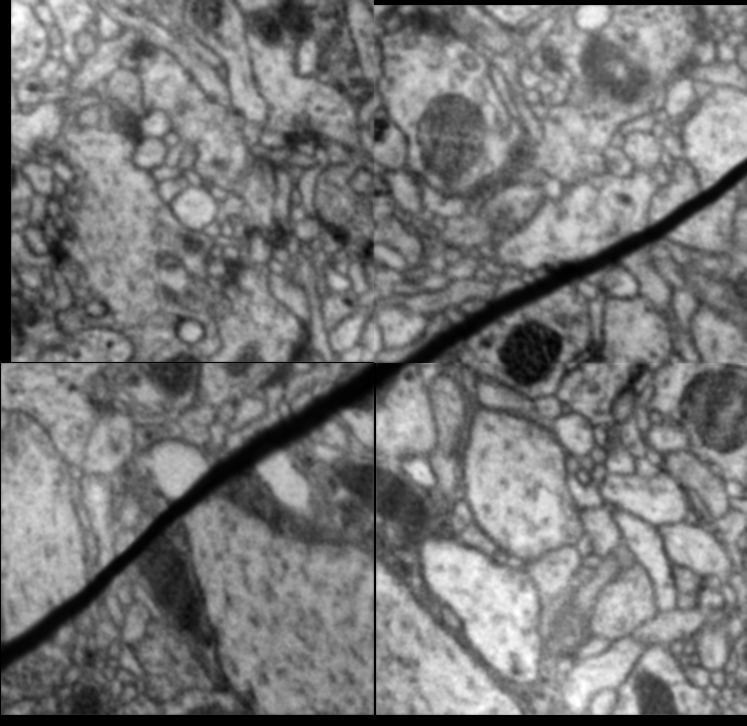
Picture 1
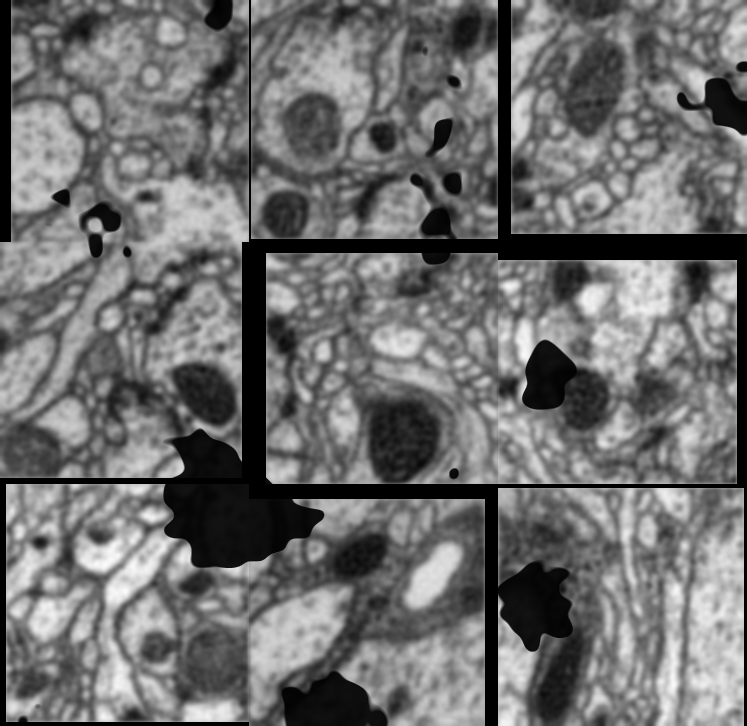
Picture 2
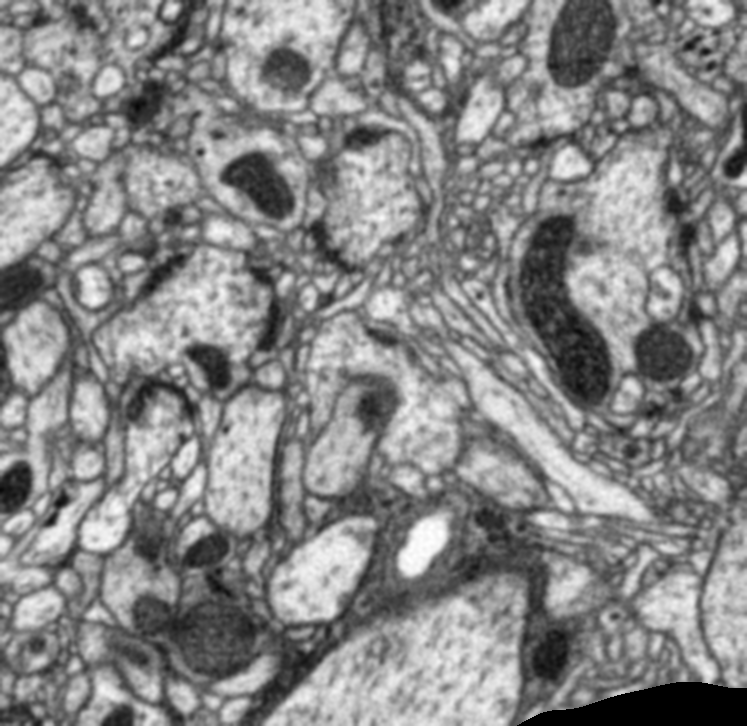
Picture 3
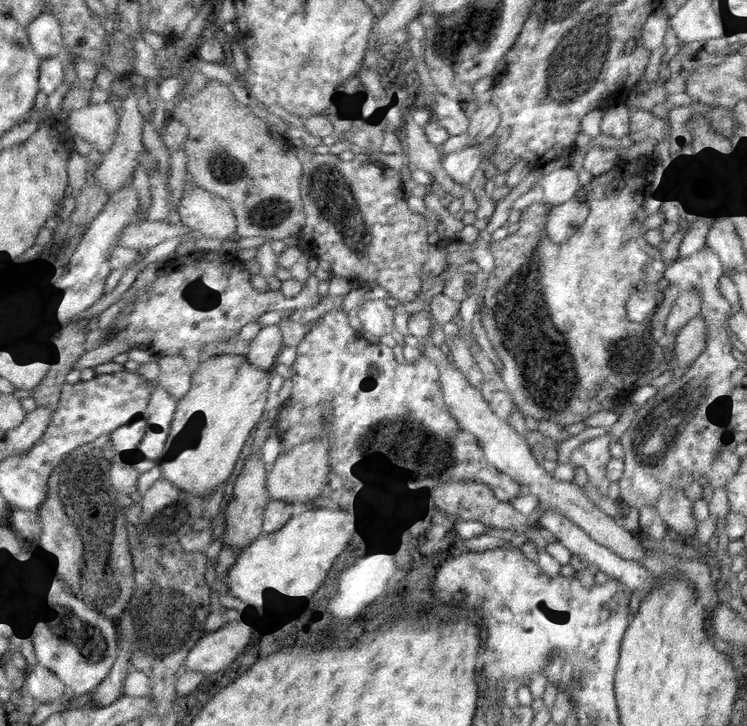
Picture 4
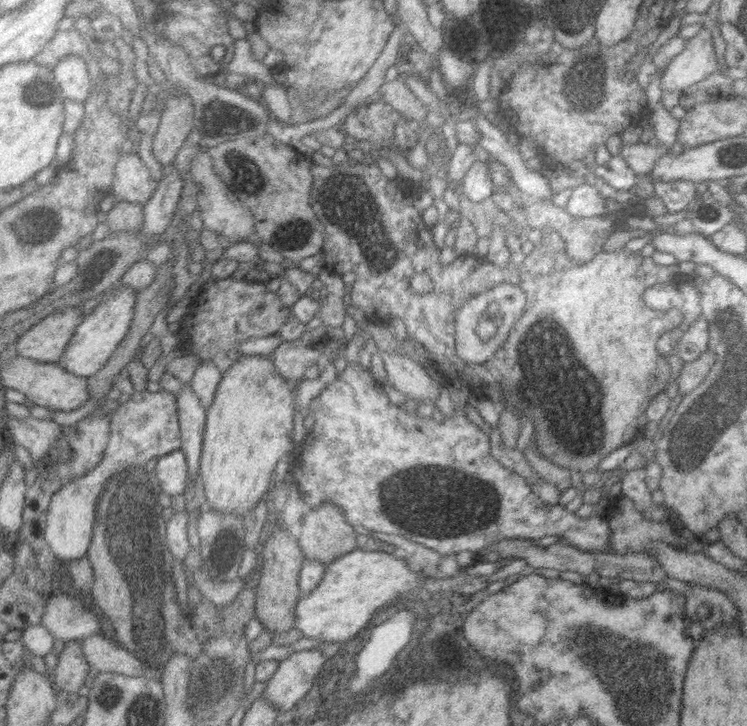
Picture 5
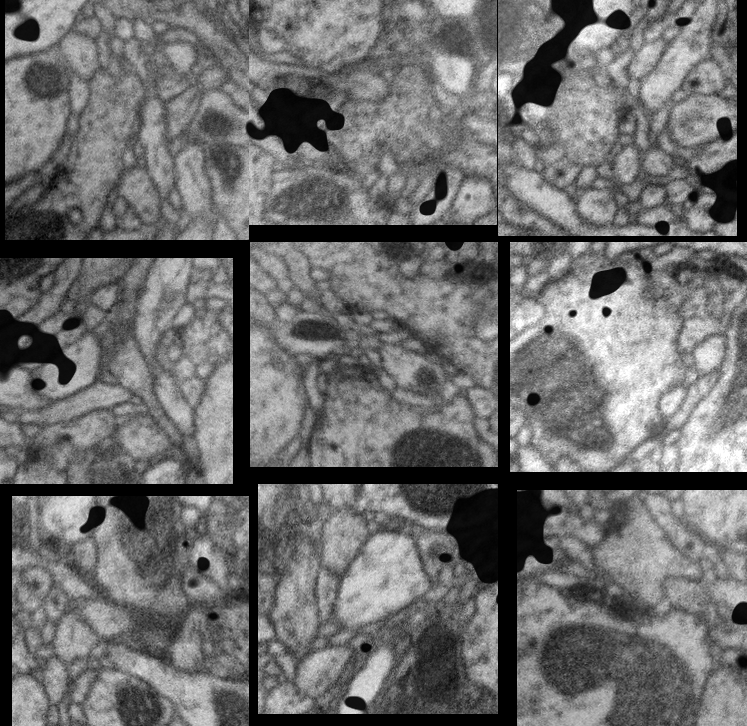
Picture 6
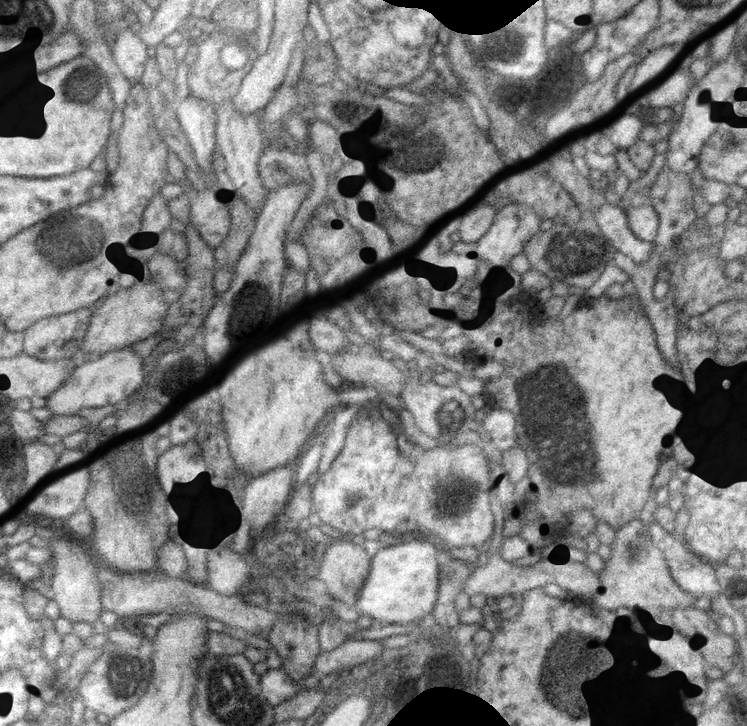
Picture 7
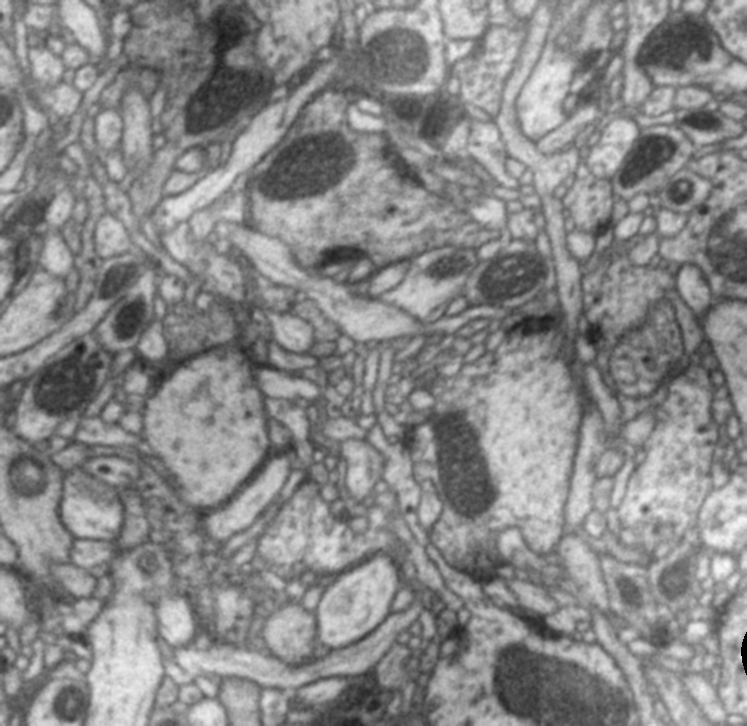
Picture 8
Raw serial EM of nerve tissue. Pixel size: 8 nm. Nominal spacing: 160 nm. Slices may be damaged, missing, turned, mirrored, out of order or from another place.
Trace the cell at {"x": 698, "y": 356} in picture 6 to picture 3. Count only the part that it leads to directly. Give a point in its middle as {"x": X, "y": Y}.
{"x": 726, "y": 258}

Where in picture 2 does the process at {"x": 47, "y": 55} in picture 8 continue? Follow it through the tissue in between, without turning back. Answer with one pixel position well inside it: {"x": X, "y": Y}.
{"x": 88, "y": 110}

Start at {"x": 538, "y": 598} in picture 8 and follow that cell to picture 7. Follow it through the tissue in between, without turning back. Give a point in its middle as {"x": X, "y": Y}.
{"x": 499, "y": 577}

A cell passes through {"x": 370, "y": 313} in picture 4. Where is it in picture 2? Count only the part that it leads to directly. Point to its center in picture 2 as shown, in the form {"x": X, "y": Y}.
{"x": 394, "y": 341}

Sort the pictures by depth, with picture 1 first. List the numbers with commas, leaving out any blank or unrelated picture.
1, 2, 3, 4, 5, 6, 7, 8

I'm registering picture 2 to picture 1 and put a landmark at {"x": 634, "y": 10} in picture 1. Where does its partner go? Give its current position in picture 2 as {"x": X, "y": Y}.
{"x": 127, "y": 28}

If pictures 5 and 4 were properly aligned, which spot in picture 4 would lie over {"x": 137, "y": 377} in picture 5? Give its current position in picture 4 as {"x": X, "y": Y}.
{"x": 100, "y": 352}

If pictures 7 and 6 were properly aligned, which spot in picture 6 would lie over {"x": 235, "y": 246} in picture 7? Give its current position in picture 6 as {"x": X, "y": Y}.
{"x": 173, "y": 223}

